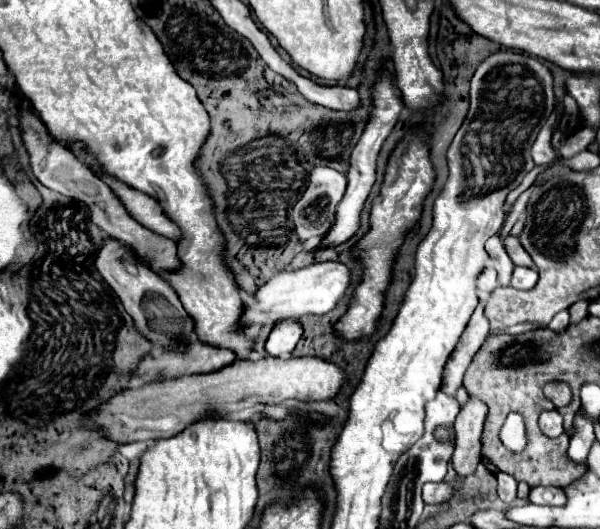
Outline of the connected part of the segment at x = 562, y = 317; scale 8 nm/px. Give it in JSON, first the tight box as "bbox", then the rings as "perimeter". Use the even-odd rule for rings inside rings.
{"bbox":[548,309,569,333],"perimeter":[[[565,309],[554,316],[554,318],[549,323],[548,327],[551,330],[554,330],[554,332],[560,333],[562,332],[562,330],[564,330],[564,328],[566,328],[569,325],[569,319],[569,309]],[[555,325],[558,327],[555,327]]]}

